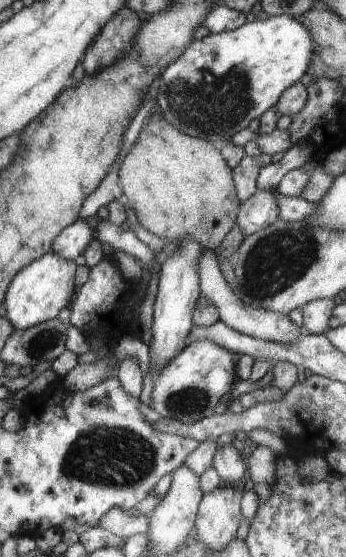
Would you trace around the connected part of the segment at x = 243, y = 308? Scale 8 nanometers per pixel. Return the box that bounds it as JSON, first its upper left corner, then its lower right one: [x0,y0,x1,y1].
[198,250,303,343]

